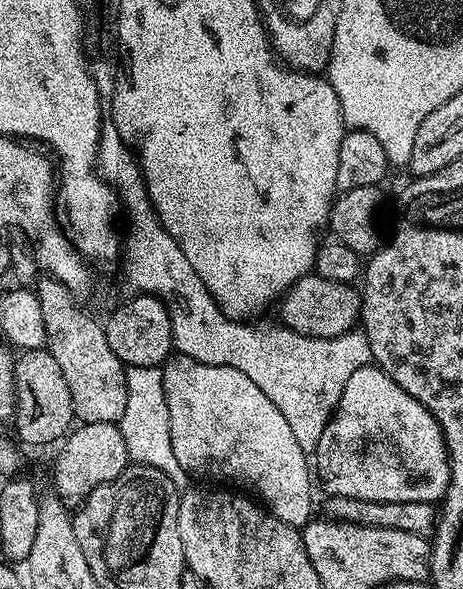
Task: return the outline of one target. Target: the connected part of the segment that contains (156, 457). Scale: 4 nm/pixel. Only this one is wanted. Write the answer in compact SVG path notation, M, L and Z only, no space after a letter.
M127 367L126 385L128 386L128 403L124 405L120 427L131 461L147 468L160 470L165 476L172 478L174 484L185 485L188 473L184 470L184 466L180 466L180 461L176 459L176 454L172 451L168 398L164 398L164 378L161 367Z

